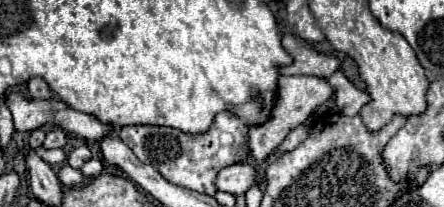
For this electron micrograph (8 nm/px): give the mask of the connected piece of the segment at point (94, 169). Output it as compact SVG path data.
M91 159L81 167L81 172L86 177L98 176L101 174L103 168L104 166L102 161L99 159Z

